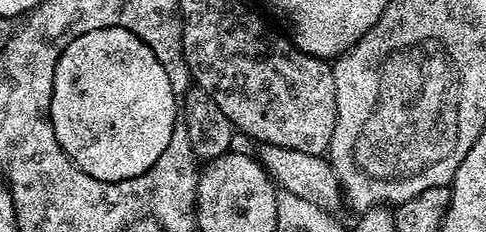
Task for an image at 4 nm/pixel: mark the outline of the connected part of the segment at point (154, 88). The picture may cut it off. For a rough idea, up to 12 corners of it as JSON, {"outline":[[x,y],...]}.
{"outline":[[124,27],[73,39],[53,71],[58,144],[86,174],[141,172],[178,96]]}

